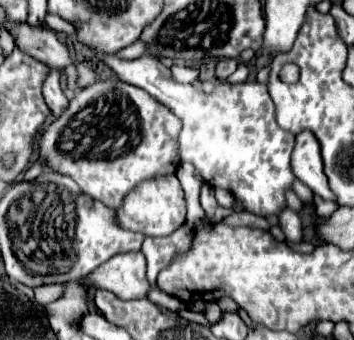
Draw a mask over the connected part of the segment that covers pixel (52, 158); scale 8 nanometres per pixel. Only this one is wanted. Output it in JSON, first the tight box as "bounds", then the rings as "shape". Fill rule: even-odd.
{"bounds":[40,77,182,209],"shape":[[[110,77],[106,81],[96,81],[92,87],[82,87],[82,91],[76,91],[76,95],[68,101],[66,111],[62,111],[58,119],[44,127],[40,135],[40,159],[46,163],[48,169],[74,179],[80,189],[86,191],[86,195],[106,203],[106,207],[118,209],[122,207],[122,199],[126,199],[126,195],[134,191],[138,183],[176,173],[180,165],[180,129],[182,121],[166,105],[158,103],[144,89]]]}

